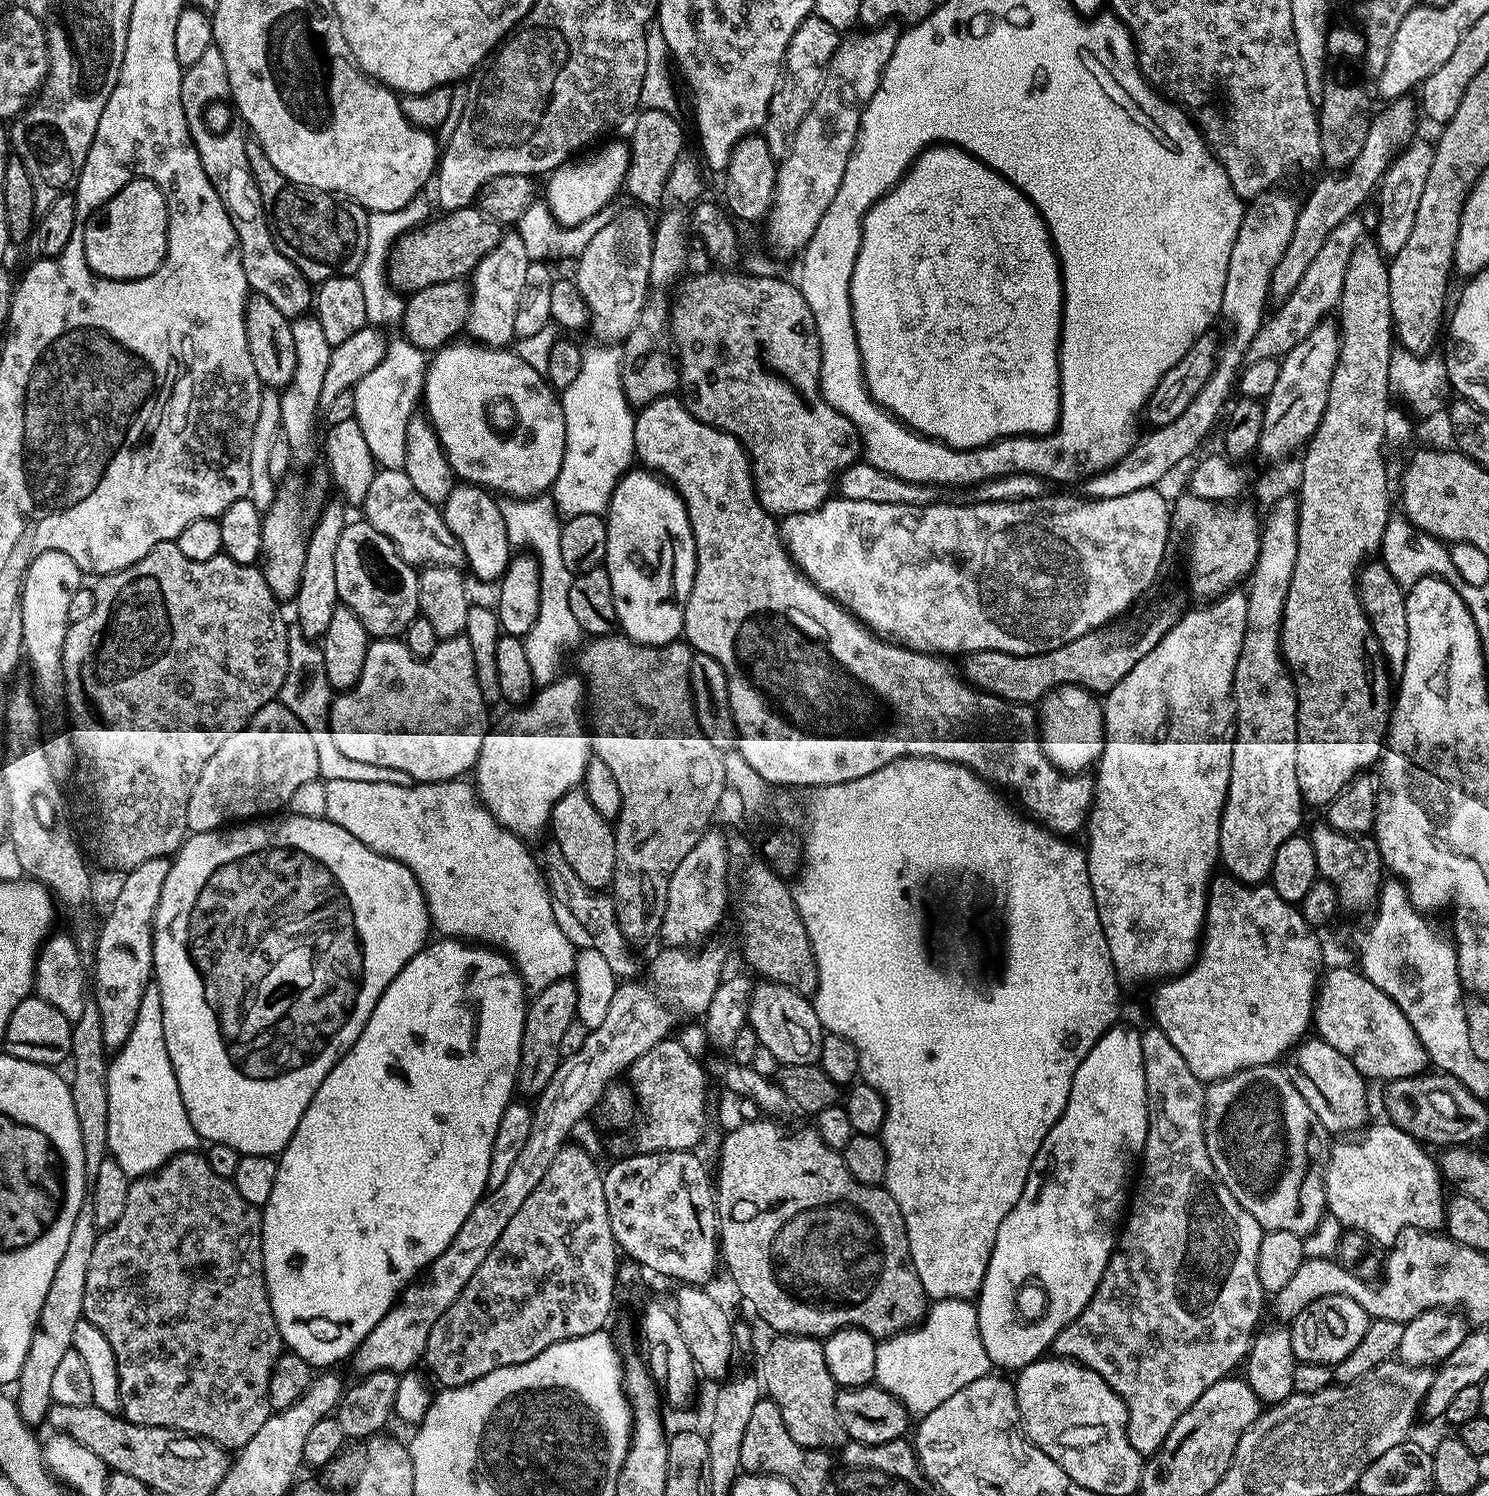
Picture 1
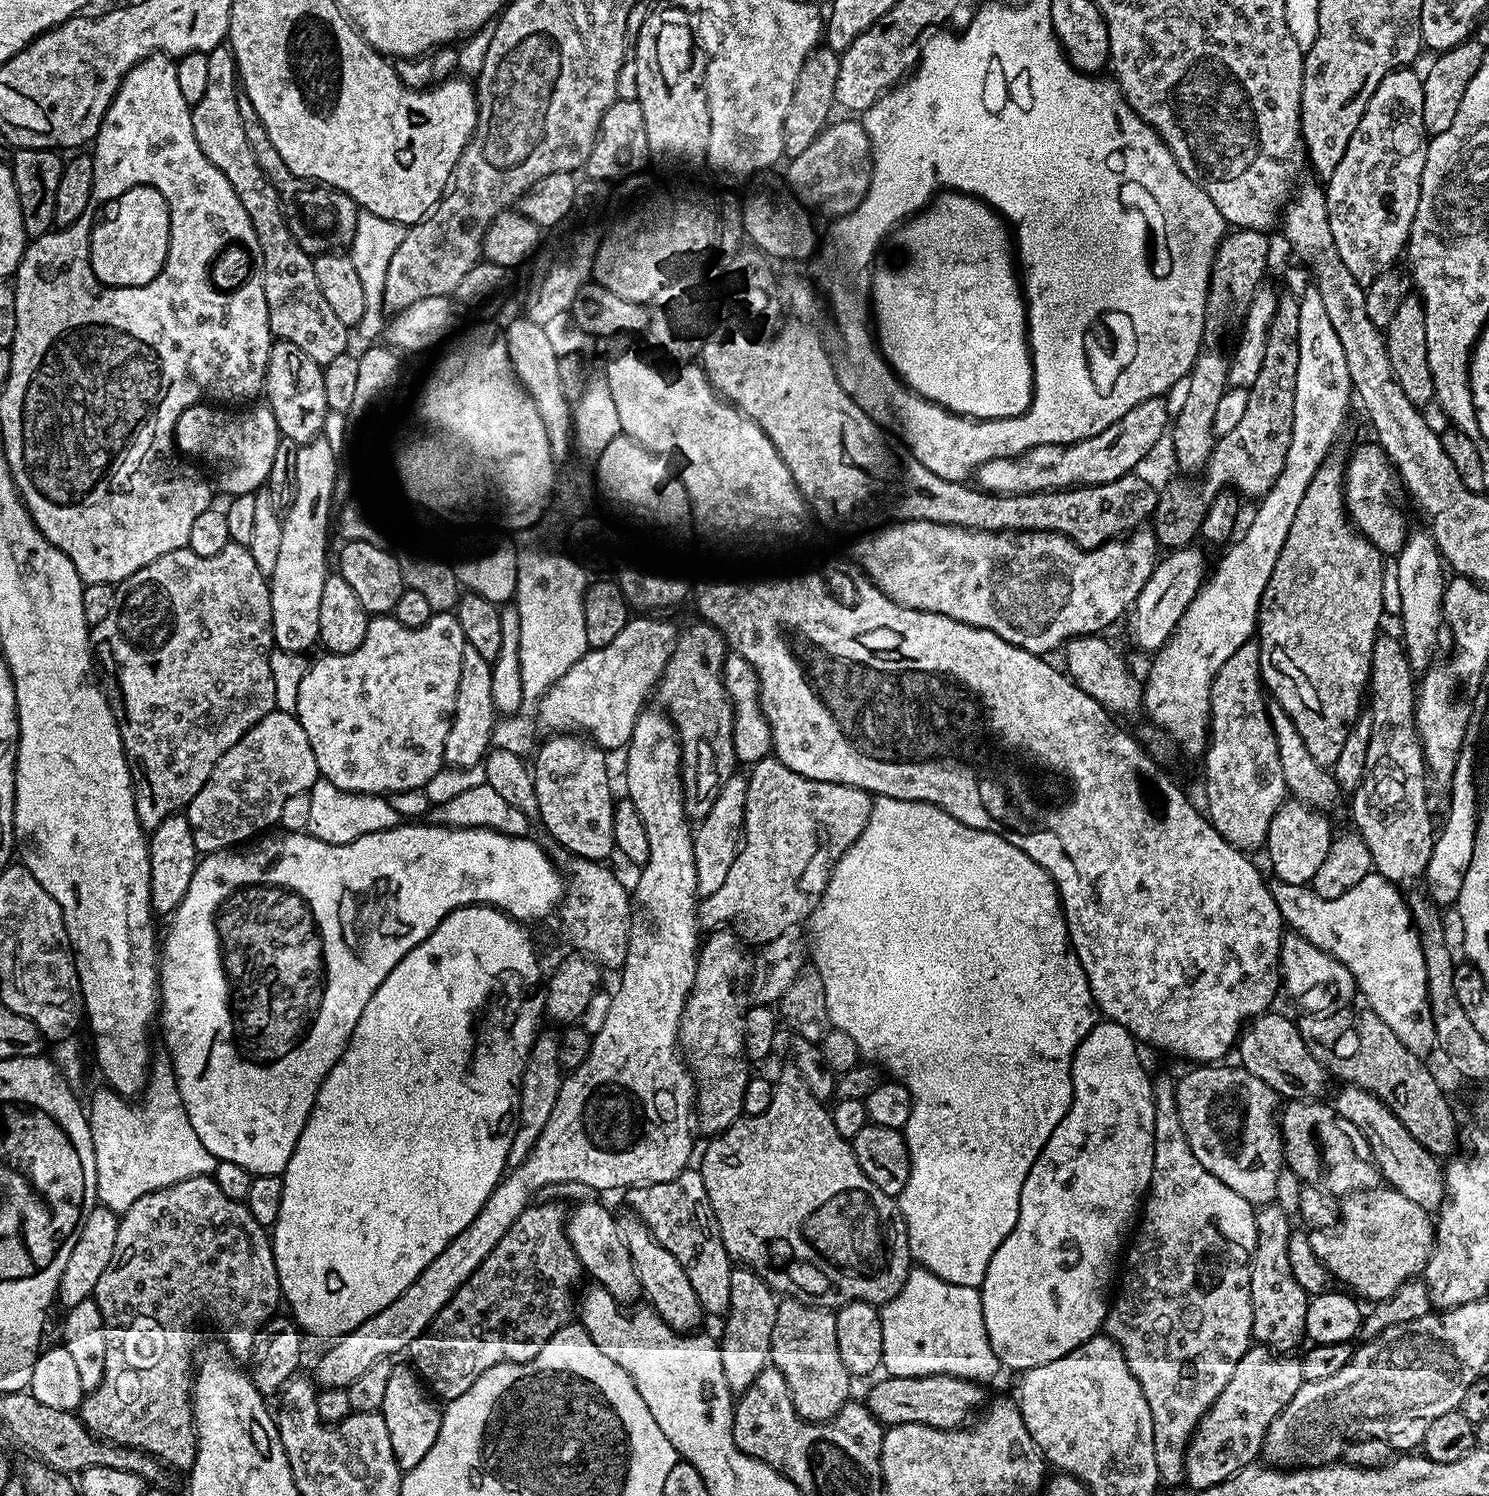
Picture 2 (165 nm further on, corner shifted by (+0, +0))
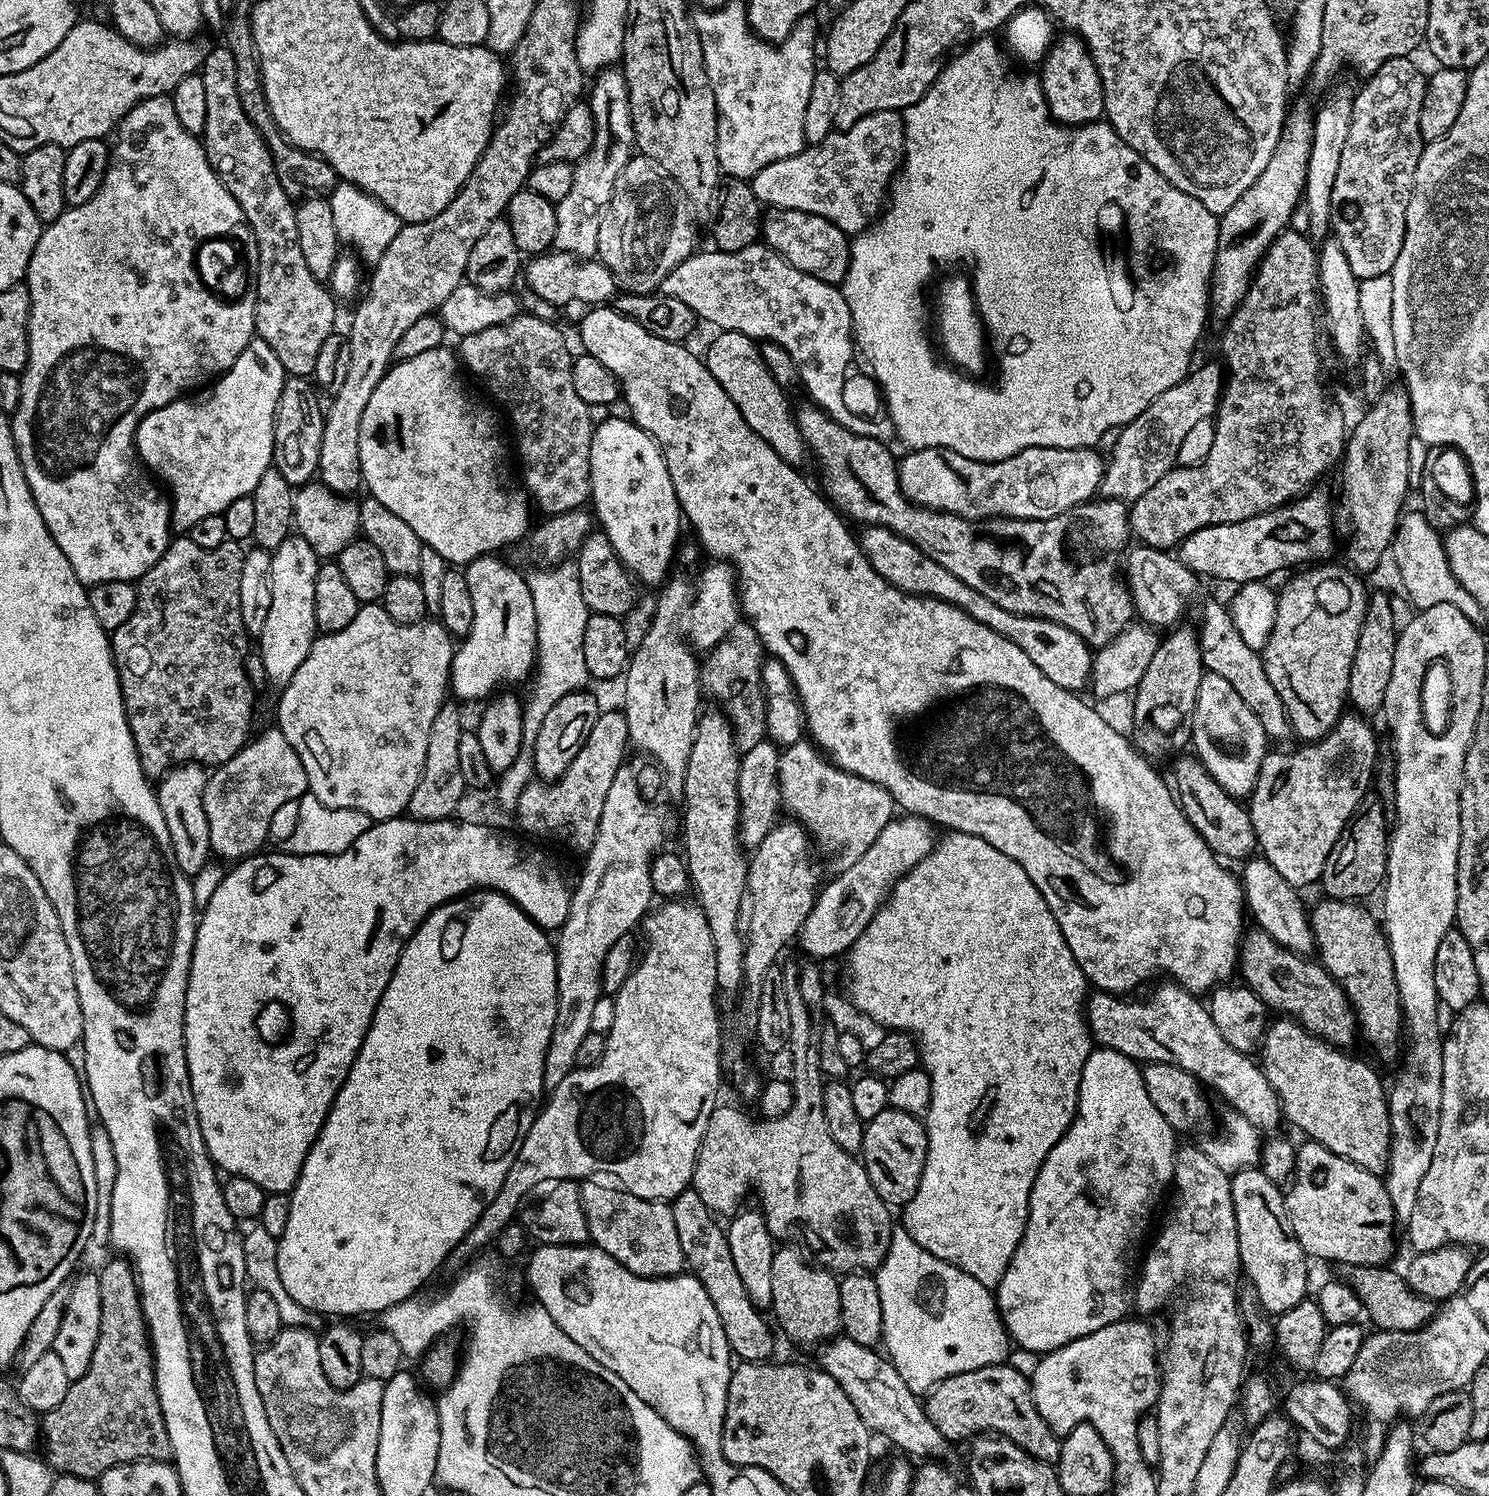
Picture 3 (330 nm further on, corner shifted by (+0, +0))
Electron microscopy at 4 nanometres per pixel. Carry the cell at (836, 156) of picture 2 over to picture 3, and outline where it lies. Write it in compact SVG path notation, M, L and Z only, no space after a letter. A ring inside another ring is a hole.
M878 110L878 114L866 114L866 118L854 122L850 130L845 132L833 130L829 136L822 138L822 142L808 144L796 156L770 162L770 166L758 170L758 174L752 177L750 185L760 204L769 209L785 208L818 214L834 222L838 230L846 234L855 234L868 228L880 215L885 207L892 181L895 180L903 162L903 115L894 110Z

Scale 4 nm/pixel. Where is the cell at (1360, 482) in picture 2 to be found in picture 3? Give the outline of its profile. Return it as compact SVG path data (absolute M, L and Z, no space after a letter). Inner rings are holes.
M1309 490L1281 508L1271 508L1268 512L1258 514L1254 518L1246 518L1242 522L1206 526L1180 541L1179 558L1197 577L1213 576L1216 580L1229 580L1232 586L1267 581L1267 576L1272 576L1283 568L1295 569L1309 562L1327 561L1332 552L1332 504L1328 501L1326 493L1316 491Z

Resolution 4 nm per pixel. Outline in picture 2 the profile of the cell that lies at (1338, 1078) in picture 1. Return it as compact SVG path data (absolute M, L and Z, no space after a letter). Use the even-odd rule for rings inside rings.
M1272 1015L1257 1016L1241 1032L1238 1041L1239 1067L1256 1078L1262 1078L1262 1082L1269 1084L1281 1097L1288 1096L1284 1098L1304 1098L1309 1095L1307 1092L1322 1091L1324 1083L1330 1080L1329 1073L1324 1071L1318 1058L1310 1054L1299 1023L1295 1019Z

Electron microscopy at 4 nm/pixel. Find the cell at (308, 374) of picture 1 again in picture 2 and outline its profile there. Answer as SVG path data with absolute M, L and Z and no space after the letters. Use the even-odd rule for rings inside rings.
M325 438L311 440L296 448L294 458L294 488L292 504L283 513L282 543L278 549L278 562L270 577L270 610L272 611L272 643L282 652L307 653L307 648L316 648L318 634L318 606L322 603L322 586L330 575L328 568L328 518L333 517L332 504L336 494L336 465L338 452Z

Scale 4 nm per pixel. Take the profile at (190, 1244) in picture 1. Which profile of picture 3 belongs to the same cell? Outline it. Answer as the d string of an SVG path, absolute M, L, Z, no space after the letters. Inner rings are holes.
M109 1259L104 1267L99 1269L98 1275L102 1286L102 1326L98 1330L98 1346L94 1346L94 1358L90 1358L90 1370L82 1374L82 1378L71 1381L66 1390L66 1398L58 1402L58 1406L52 1412L45 1412L42 1416L42 1448L44 1444L43 1459L49 1468L60 1474L69 1476L81 1476L87 1480L96 1480L110 1466L129 1464L132 1460L172 1460L172 1447L170 1446L170 1434L166 1434L166 1422L160 1413L160 1399L156 1393L156 1366L152 1355L152 1346L148 1334L148 1323L144 1321L144 1308L140 1305L140 1285L136 1283L135 1271L127 1259Z

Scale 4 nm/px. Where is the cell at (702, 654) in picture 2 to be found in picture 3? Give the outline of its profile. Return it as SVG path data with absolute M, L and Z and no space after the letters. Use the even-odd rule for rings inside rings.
M738 623L734 630L730 630L730 634L726 634L726 638L722 638L722 642L718 642L705 656L708 657L703 657L700 670L700 687L703 695L720 703L717 704L719 711L728 717L728 722L736 734L736 747L741 753L758 746L758 742L766 736L766 698L760 681L760 668L765 662L766 653L760 635L756 633L752 624Z

